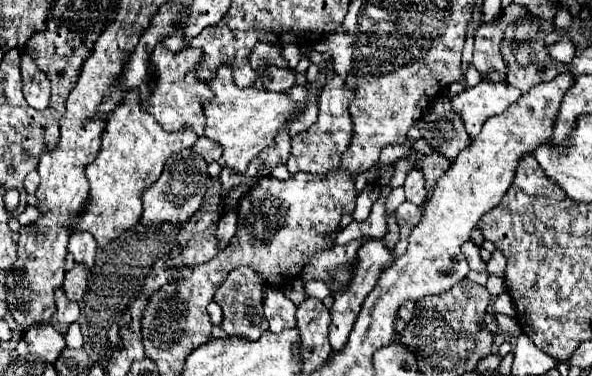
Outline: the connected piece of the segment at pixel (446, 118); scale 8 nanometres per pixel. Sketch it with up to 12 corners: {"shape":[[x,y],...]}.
{"shape":[[449,99],[419,121],[421,137],[449,159],[471,141]]}

